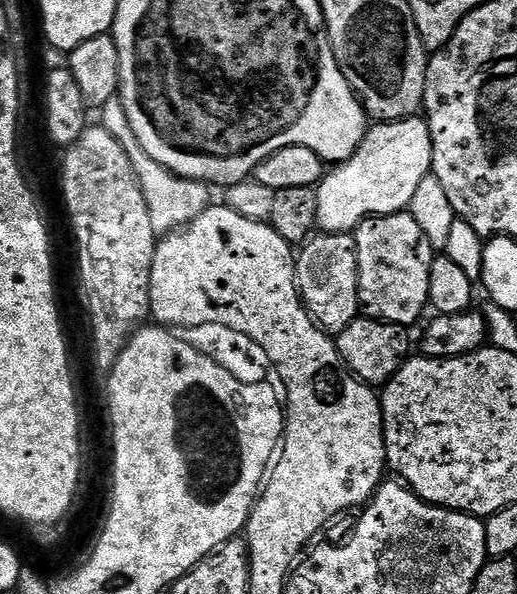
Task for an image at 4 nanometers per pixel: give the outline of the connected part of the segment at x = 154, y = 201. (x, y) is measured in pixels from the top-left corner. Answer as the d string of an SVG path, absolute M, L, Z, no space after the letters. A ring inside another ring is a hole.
M114 97L111 101L104 103L99 109L99 115L101 115L100 126L105 127L107 133L111 133L115 141L119 141L119 145L123 145L131 161L137 183L147 201L147 209L154 231L168 233L186 227L192 219L199 217L199 213L203 213L211 206L210 184L201 183L198 179L185 179L182 175L171 173L163 165L159 165L155 157L150 157L147 149L143 149L143 145L139 145L135 133L131 133L131 121L127 121L127 109L123 109L120 98Z

